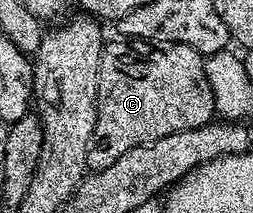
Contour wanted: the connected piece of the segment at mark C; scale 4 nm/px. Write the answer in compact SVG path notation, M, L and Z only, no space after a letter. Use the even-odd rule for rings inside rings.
M107 41L102 51L98 115L86 161L91 171L108 168L124 152L132 152L132 148L155 142L172 132L207 126L216 114L203 55L188 48L188 44L117 41Z

